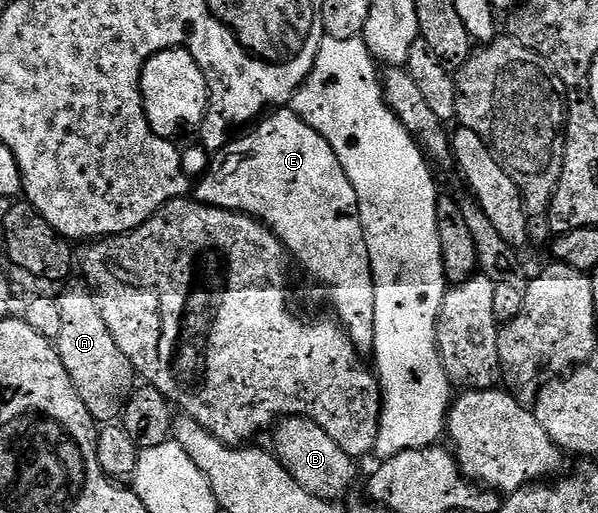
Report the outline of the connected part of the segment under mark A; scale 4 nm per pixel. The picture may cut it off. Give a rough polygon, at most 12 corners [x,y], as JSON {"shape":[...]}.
{"shape":[[89,289],[57,299],[60,360],[95,423],[136,389]]}

